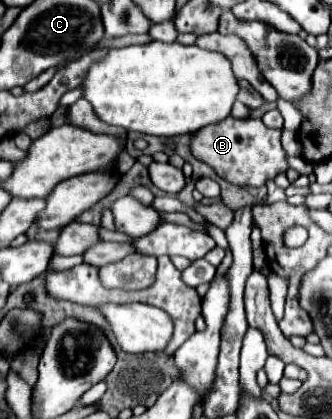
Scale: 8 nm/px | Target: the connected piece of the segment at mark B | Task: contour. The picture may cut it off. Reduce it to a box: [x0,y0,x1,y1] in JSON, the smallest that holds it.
[191,117,289,187]

